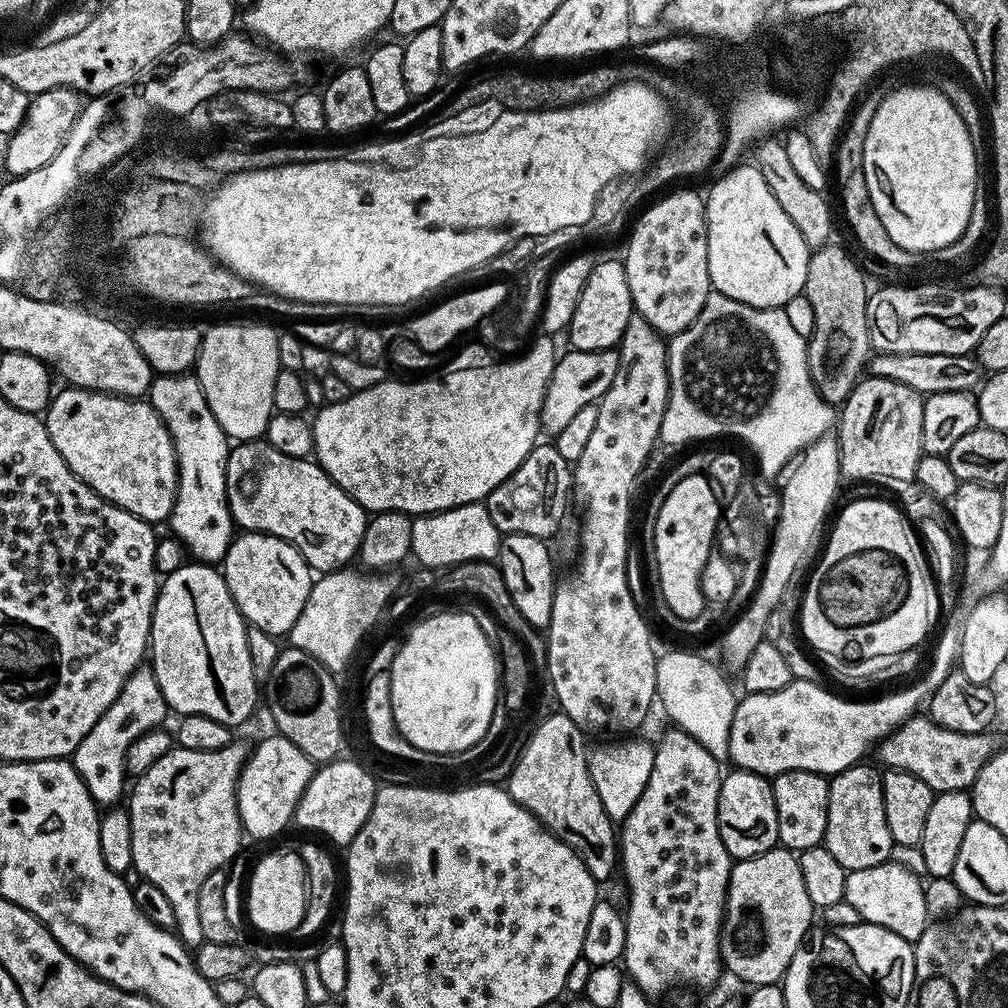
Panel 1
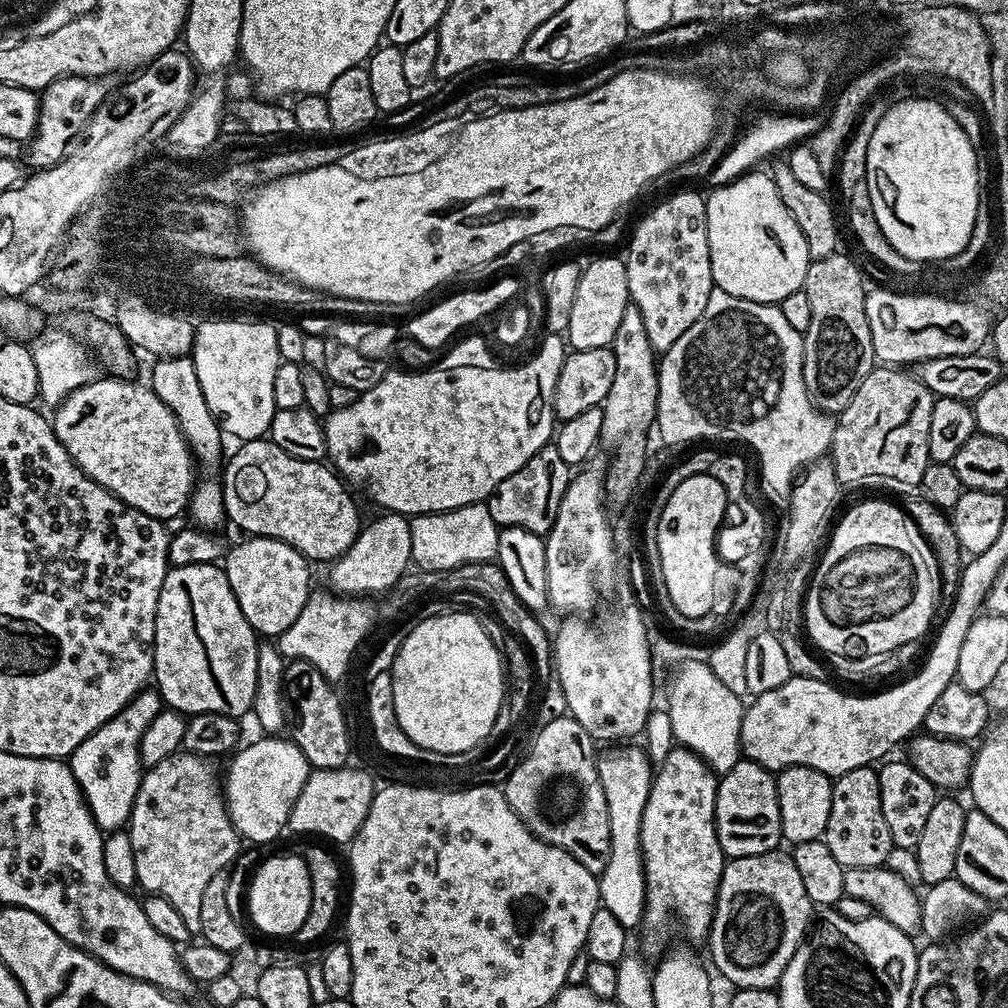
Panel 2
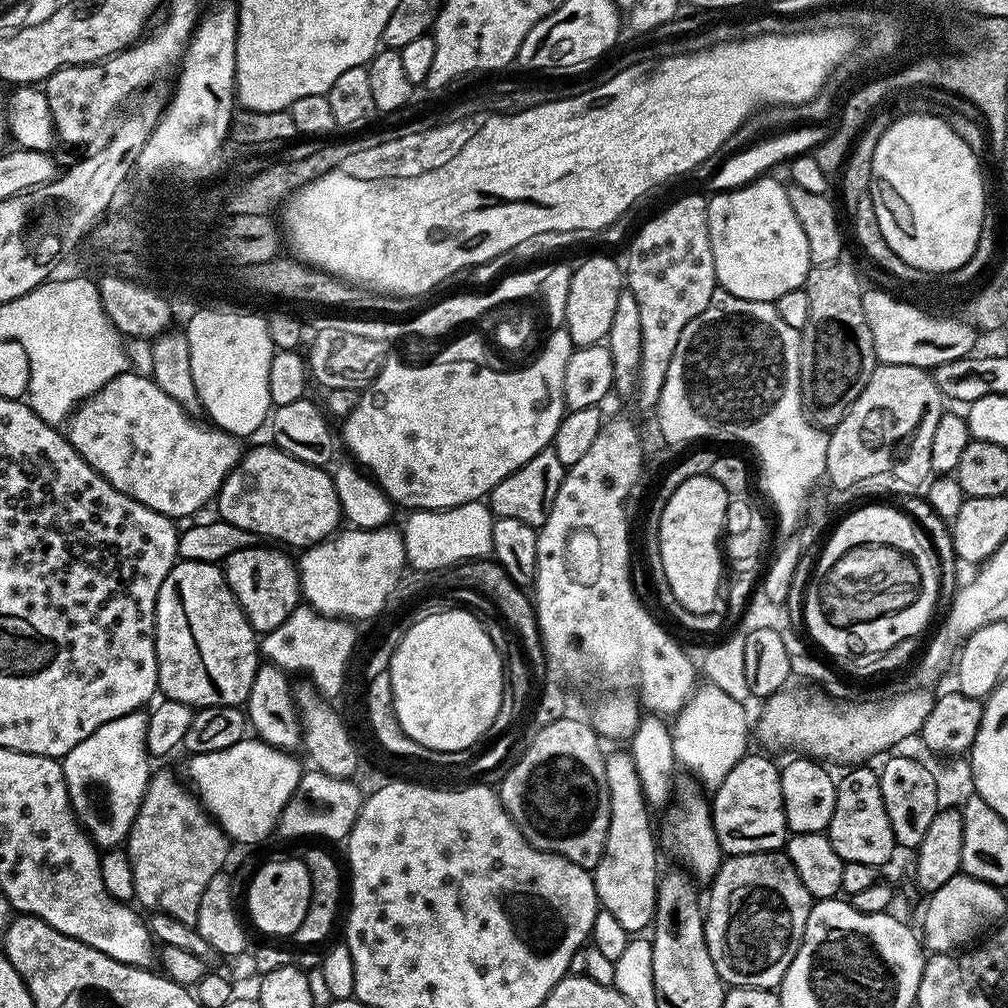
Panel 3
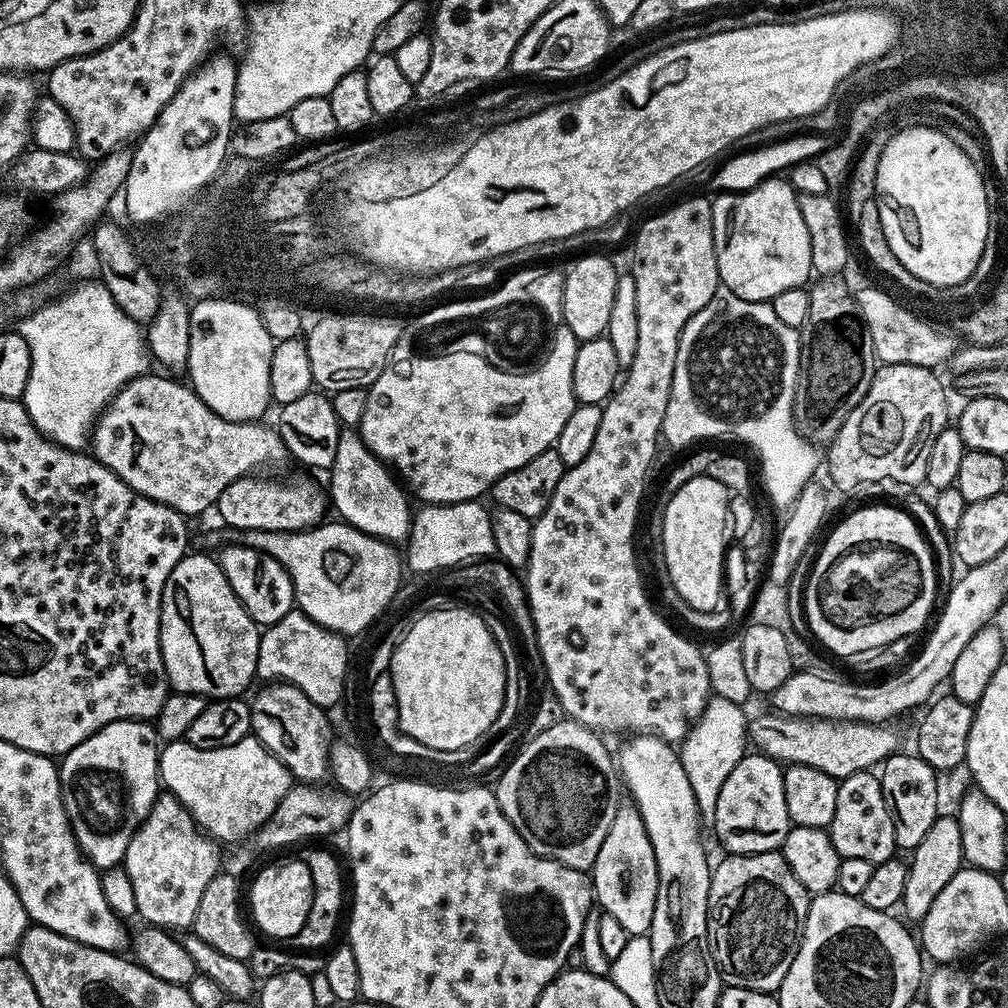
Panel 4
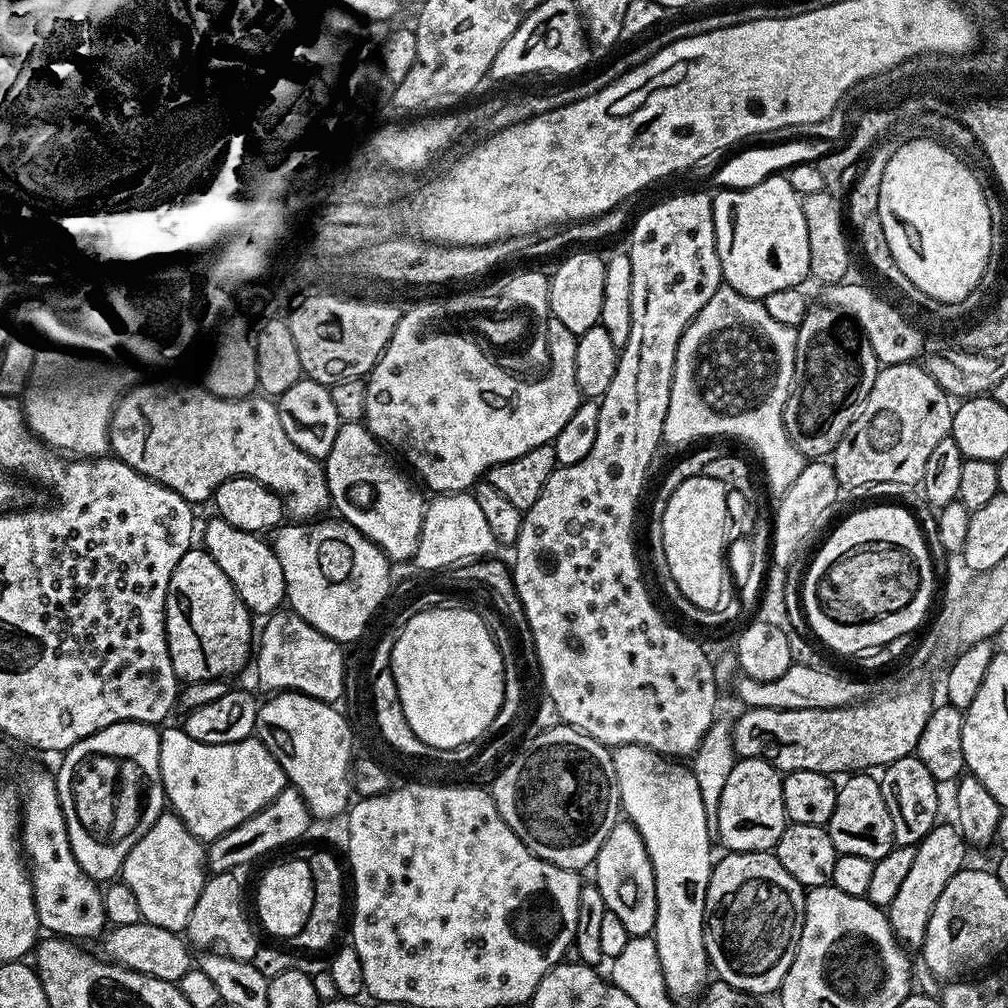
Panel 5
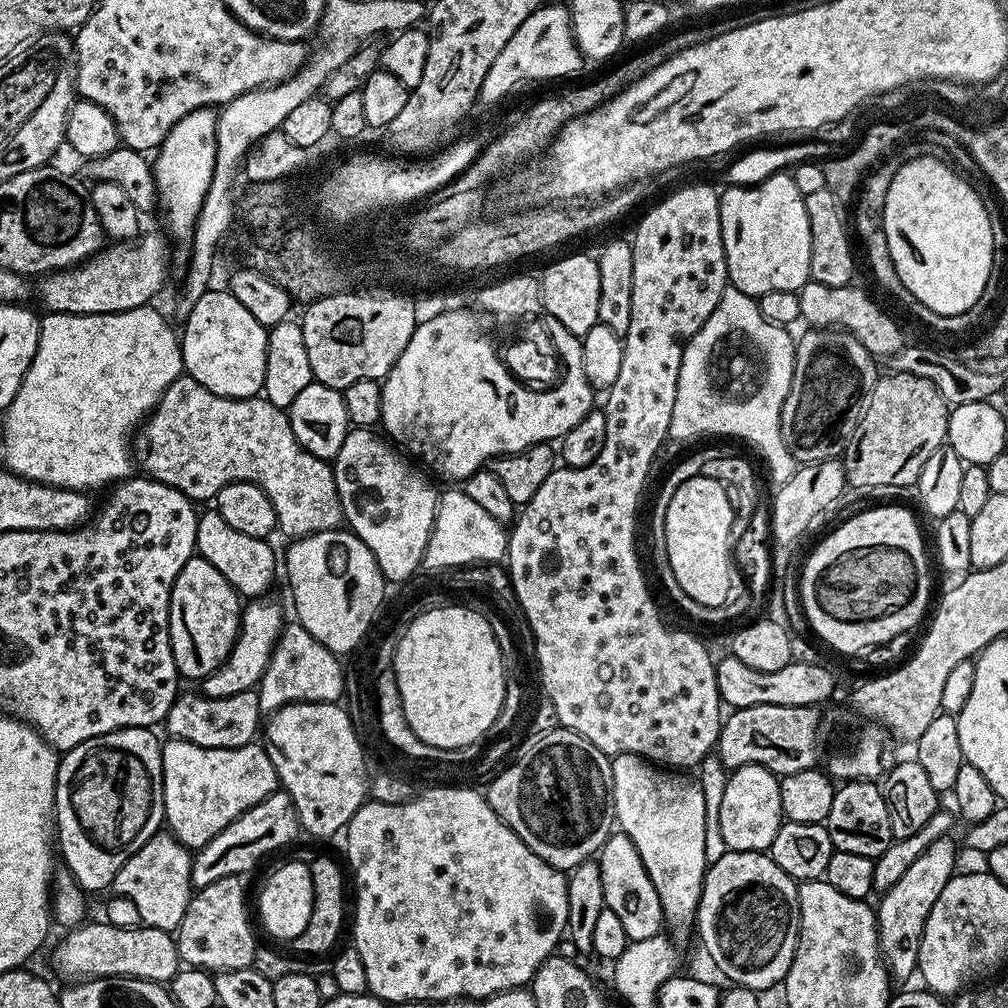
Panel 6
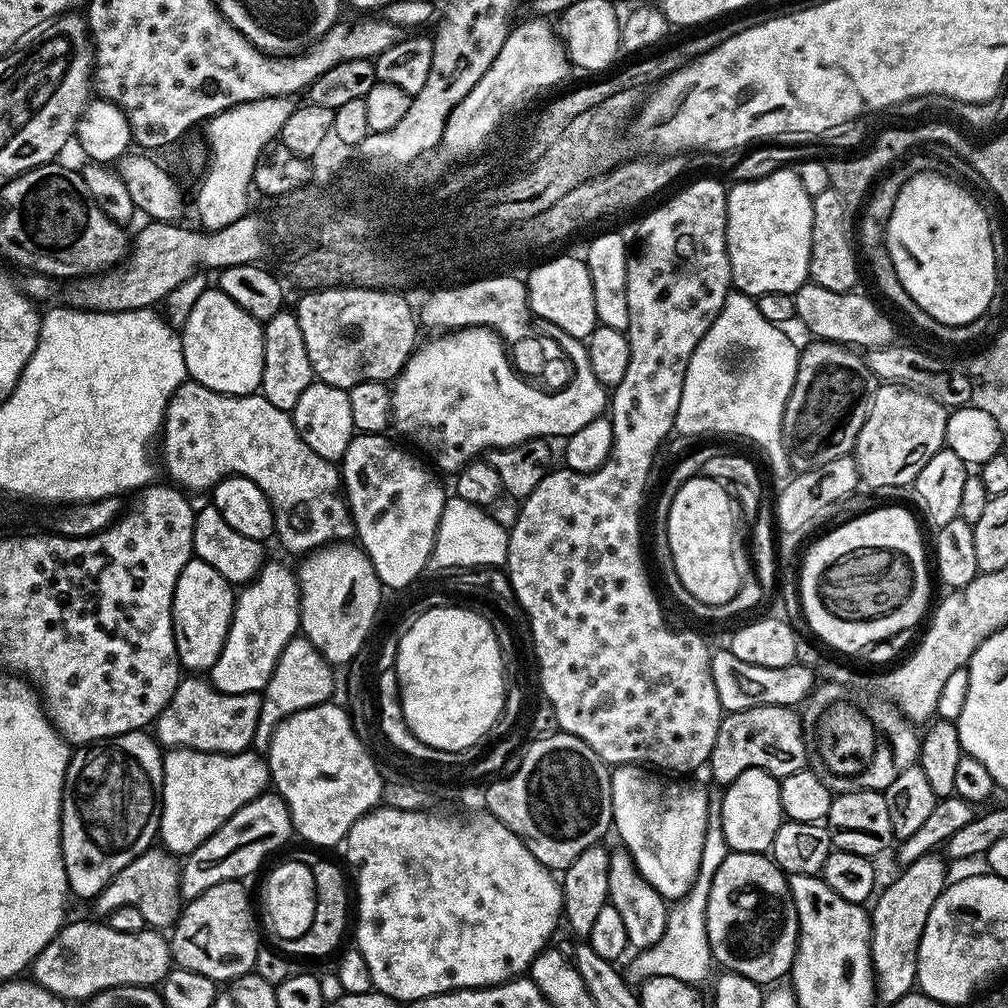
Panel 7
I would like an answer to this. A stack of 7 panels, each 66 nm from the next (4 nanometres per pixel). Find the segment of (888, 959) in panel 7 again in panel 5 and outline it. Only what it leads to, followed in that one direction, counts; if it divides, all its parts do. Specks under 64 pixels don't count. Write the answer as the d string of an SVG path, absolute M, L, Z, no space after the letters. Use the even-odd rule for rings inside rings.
M952 822L935 824L930 834L926 834L926 838L922 838L920 843L915 845L915 849L914 862L906 874L906 882L902 882L894 902L890 902L886 909L896 941L908 950L923 949L926 926L930 922L934 902L942 898L942 890L946 890L946 882L950 882L950 878L954 878L954 874L958 874L961 868L965 867L967 860L964 859L970 851L960 829Z

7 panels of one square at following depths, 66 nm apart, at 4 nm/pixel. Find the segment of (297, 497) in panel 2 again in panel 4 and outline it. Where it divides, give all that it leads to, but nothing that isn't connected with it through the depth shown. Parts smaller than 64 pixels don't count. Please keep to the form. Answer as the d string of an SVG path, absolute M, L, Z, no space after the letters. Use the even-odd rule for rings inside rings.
M255 475L243 476L222 490L218 501L220 516L229 528L270 530L271 532L303 532L325 519L325 489L312 480L255 480Z

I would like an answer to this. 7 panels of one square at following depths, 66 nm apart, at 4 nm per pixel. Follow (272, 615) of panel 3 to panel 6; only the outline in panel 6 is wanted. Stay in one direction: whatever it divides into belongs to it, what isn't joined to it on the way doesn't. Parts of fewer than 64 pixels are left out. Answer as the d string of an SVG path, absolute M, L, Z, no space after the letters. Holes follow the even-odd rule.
M215 510L209 512L201 511L196 522L196 552L237 593L244 598L260 598L265 595L264 592L272 584L272 579L278 572L278 556L272 553L272 548L268 545L267 539L250 534L242 534L242 530L234 530L234 526L227 524Z

